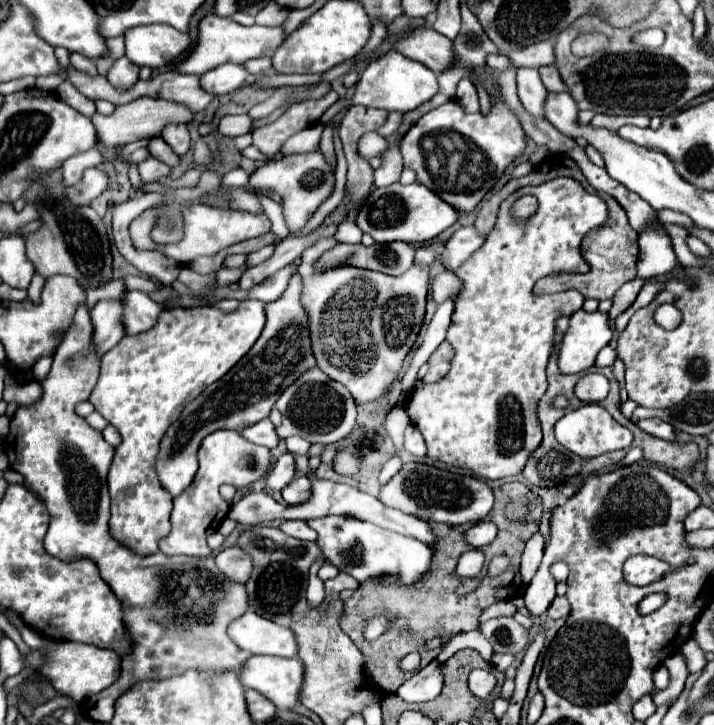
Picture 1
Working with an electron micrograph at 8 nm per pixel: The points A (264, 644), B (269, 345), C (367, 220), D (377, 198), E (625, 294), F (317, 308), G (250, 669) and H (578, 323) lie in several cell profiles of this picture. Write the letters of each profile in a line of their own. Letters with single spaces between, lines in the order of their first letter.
A
B
C D
E
F
G
H

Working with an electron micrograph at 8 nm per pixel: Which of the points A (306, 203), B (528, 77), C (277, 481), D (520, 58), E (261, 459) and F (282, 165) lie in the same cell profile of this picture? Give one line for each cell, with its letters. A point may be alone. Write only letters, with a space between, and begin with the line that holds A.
A F
B
C
D
E

